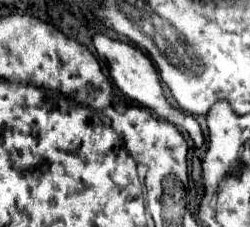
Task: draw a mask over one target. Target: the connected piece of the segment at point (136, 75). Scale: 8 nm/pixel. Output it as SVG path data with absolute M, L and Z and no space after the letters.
M96 34L96 36L92 38L92 44L94 44L98 56L106 62L108 72L110 72L110 76L112 76L116 88L118 88L124 96L128 96L130 100L136 100L136 102L142 104L144 108L156 112L160 118L164 118L166 122L174 124L178 130L188 132L188 136L194 140L196 148L200 148L200 146L204 144L204 134L202 134L202 130L200 130L200 124L194 120L194 116L190 116L190 114L186 114L186 112L182 112L182 110L176 110L176 108L164 98L160 76L158 76L154 64L150 62L150 58L148 58L140 48L136 48L134 44L122 42L122 40L112 40L112 38L104 36L104 34Z

